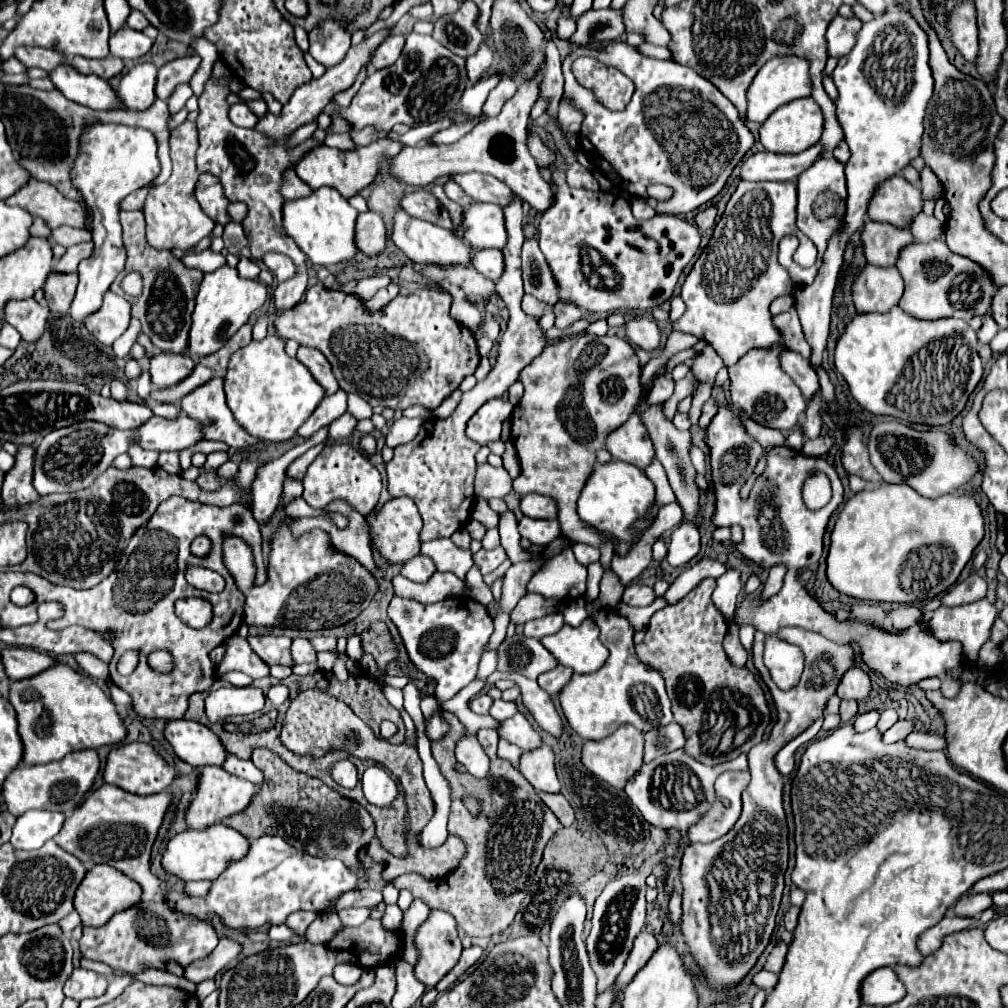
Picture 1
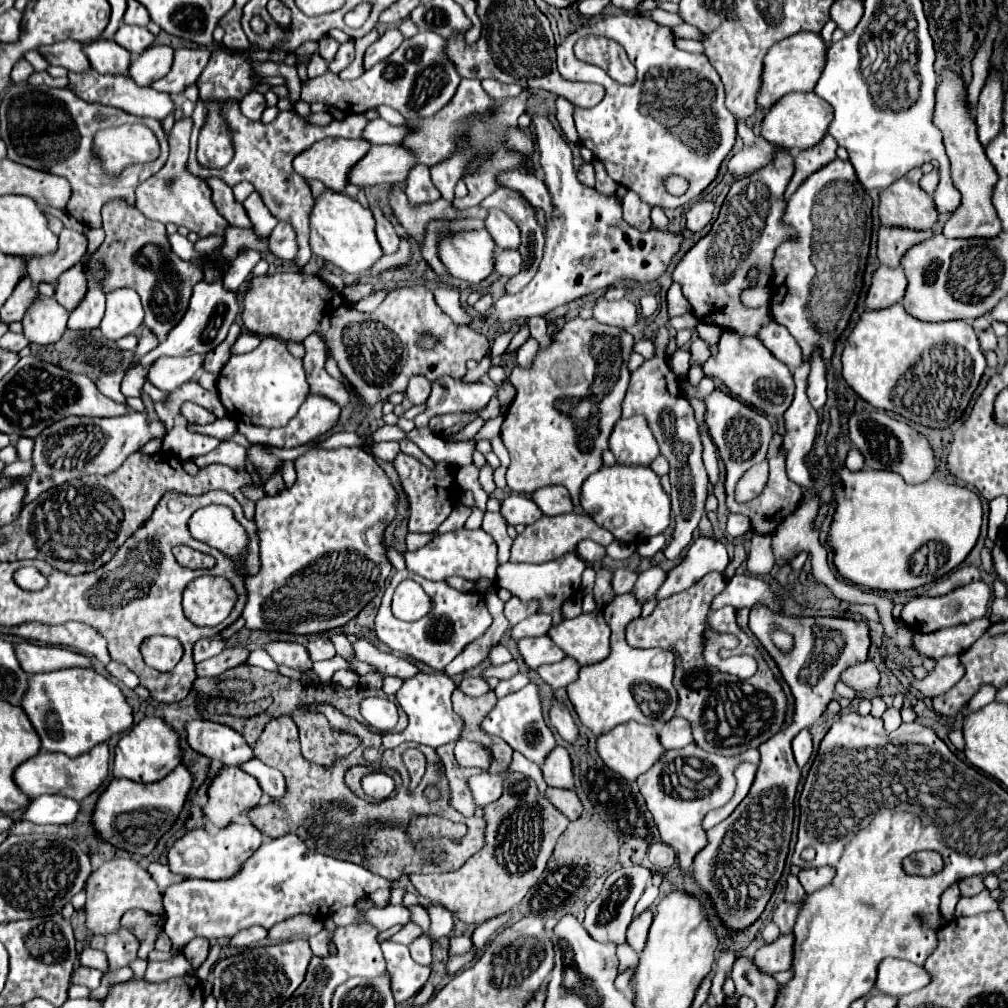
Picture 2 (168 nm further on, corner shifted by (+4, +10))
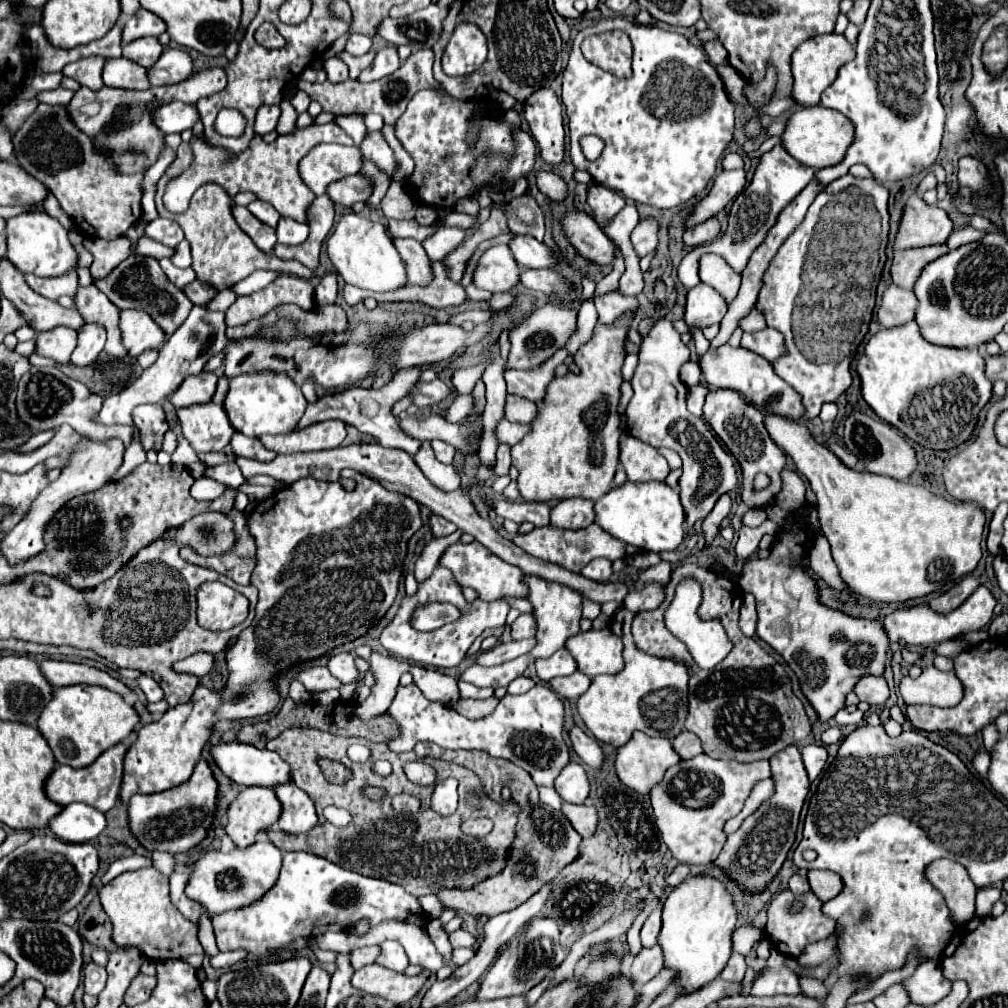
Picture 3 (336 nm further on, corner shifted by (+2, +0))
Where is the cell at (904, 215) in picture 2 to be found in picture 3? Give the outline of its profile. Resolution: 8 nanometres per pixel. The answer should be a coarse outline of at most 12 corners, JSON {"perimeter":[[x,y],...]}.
{"perimeter":[[912,194],[894,248],[944,244],[952,222]]}

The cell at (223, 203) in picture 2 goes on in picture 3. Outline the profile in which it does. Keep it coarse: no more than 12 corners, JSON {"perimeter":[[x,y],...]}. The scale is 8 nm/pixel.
{"perimeter":[[232,206],[236,224],[260,250],[270,252],[276,232],[244,206]]}

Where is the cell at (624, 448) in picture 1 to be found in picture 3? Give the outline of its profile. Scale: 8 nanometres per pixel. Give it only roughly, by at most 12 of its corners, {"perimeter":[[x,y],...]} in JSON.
{"perimeter":[[626,432],[620,462],[630,482],[664,480],[668,462]]}

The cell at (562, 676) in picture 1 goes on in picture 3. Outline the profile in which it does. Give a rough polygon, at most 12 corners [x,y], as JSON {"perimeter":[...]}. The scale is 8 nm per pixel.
{"perimeter":[[576,670],[564,678],[552,678],[556,694],[576,700],[588,690],[590,678]]}

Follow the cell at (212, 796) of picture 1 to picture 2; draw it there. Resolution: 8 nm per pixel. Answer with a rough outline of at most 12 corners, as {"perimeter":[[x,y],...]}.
{"perimeter":[[240,768],[208,788],[204,814],[218,828],[258,806],[262,788]]}

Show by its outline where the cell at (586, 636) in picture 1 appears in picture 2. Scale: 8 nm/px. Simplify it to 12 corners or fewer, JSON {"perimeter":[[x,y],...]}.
{"perimeter":[[600,610],[564,620],[548,634],[582,666],[610,654]]}

